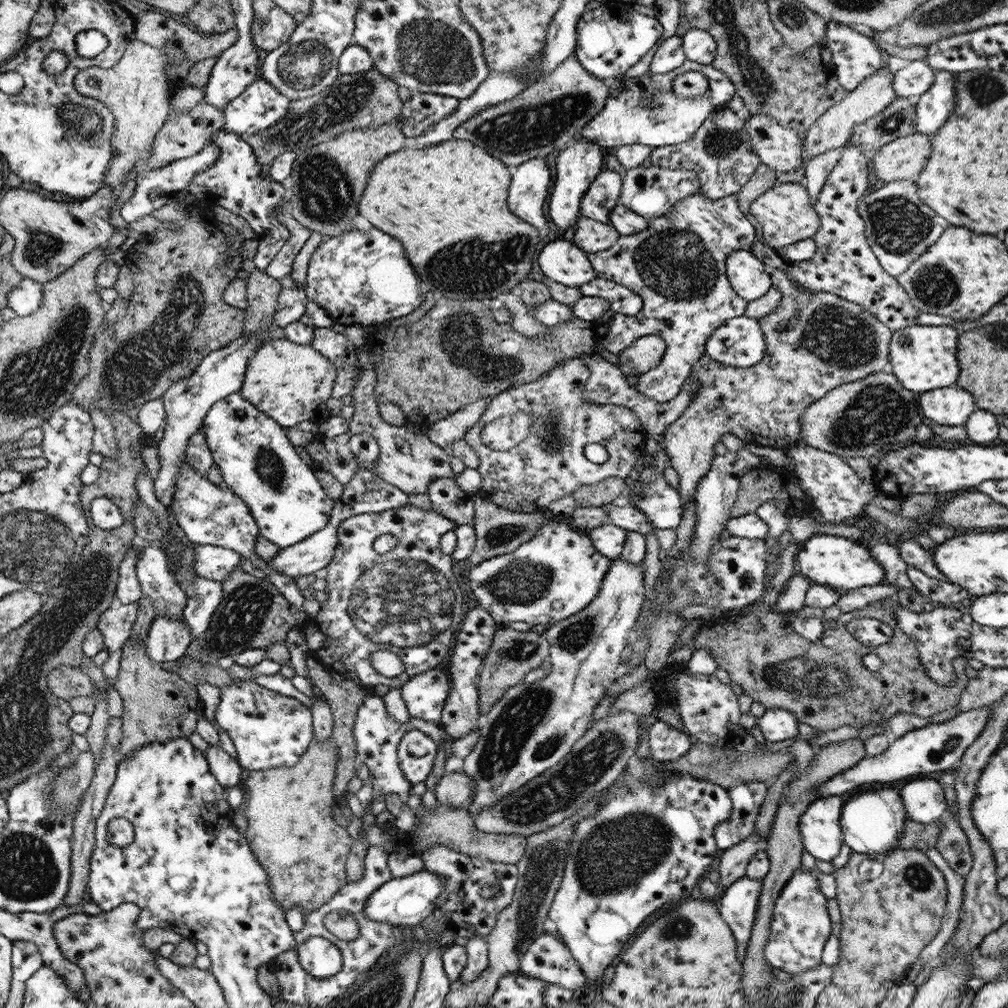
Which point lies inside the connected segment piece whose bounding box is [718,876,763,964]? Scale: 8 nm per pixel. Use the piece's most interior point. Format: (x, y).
(738, 906)

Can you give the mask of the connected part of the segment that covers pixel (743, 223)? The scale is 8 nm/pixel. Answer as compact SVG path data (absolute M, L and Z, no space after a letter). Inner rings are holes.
M699 191L677 202L664 216L648 218L648 226L636 235L619 236L612 248L602 252L588 253L588 260L597 277L622 285L640 296L643 308L635 316L607 311L593 322L595 344L612 354L619 355L640 337L659 336L665 340L665 354L652 371L638 375L634 388L638 393L659 403L667 403L678 396L685 380L692 372L693 364L705 354L705 342L720 326L732 318L744 316L748 302L738 296L731 287L726 273L728 256L738 250L749 251L756 238L754 226L739 209L737 195L731 194L712 200Z

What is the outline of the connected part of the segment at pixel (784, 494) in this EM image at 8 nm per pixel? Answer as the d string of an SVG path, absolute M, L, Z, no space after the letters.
M770 463L759 464L741 476L739 491L736 502L732 505L730 518L755 513L755 510L761 504L771 500L784 501L787 506L787 512L791 518L794 516L804 517L805 515L810 517L810 514L812 514L812 505L814 505L813 501L809 497L809 494L797 485L797 482L798 479L795 475L795 471L788 471L782 466Z

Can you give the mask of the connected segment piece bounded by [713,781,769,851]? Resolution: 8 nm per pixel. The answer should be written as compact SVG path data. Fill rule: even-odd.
M749 781L736 783L727 790L732 801L731 813L713 830L716 846L722 851L744 842L753 833L755 820L760 806L764 803L768 785L767 782Z

